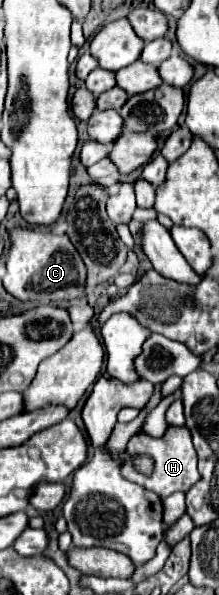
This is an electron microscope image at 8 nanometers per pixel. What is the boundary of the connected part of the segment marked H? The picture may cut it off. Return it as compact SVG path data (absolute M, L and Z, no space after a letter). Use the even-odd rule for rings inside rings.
M169 427L165 431L163 437L159 439L153 439L153 437L147 437L143 433L139 435L133 435L127 443L127 451L129 459L125 459L123 467L121 467L121 475L153 493L157 493L161 499L175 493L175 491L187 491L197 479L199 479L199 471L197 471L197 453L193 449L193 443L191 443L191 433L187 431L187 427ZM141 455L149 455L153 459L153 471L149 475L145 473L139 473L133 465L133 459L135 457L141 457Z

